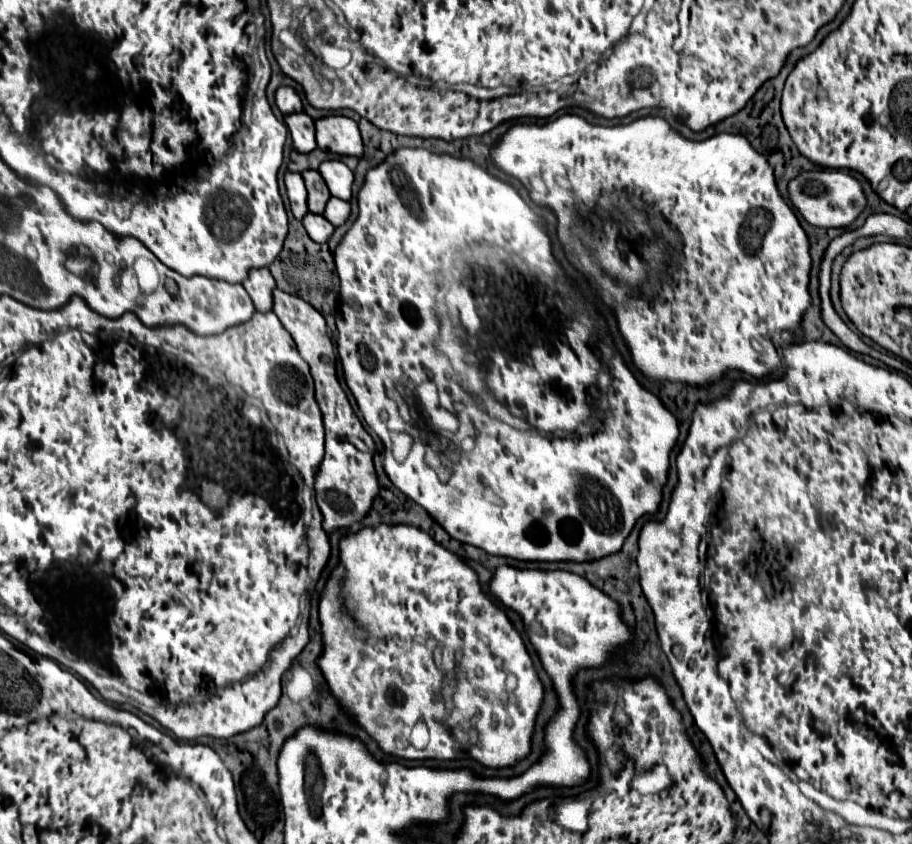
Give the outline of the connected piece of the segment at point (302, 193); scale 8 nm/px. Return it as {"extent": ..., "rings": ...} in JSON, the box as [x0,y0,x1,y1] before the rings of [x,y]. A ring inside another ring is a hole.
{"extent":[284,172,308,220],"rings":[[[286,172],[284,174],[284,184],[286,184],[286,194],[288,194],[288,202],[290,202],[290,210],[294,214],[294,218],[302,220],[302,216],[308,212],[306,208],[306,186],[300,174],[294,172]]]}

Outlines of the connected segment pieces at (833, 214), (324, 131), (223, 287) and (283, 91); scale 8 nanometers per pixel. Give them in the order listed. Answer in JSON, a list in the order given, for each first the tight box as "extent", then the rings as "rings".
[{"extent":[788,170,866,228],"rings":[[[840,170],[800,172],[788,182],[788,198],[798,208],[802,218],[816,228],[846,228],[866,206],[866,196],[860,182]]]},{"extent":[314,116,362,156],"rings":[[[326,116],[314,122],[316,124],[316,144],[320,150],[340,154],[340,156],[362,156],[362,138],[358,136],[358,126],[346,116]]]},{"extent":[174,276,254,334],"rings":[[[174,276],[174,280],[178,280],[178,300],[182,300],[182,320],[178,320],[178,324],[194,334],[222,334],[226,328],[238,326],[254,314],[254,304],[242,284],[230,284],[206,276]]]},{"extent":[276,86,302,114],"rings":[[[280,86],[276,90],[276,106],[282,114],[302,112],[302,100],[290,86]]]}]

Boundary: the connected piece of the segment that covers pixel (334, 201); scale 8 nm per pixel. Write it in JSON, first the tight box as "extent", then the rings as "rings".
{"extent":[322,198,350,226],"rings":[[[330,198],[326,202],[326,210],[322,214],[332,226],[340,226],[346,222],[346,218],[350,216],[350,204],[344,202],[344,200],[338,200],[338,198]]]}

